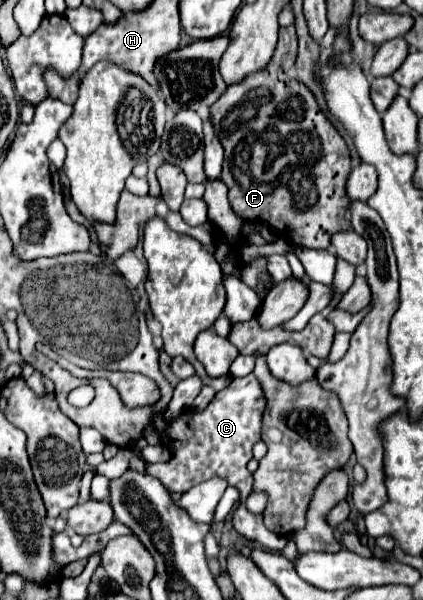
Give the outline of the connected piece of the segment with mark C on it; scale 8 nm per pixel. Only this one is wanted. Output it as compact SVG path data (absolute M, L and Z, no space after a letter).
M250 373L242 379L232 379L232 383L222 389L220 393L216 393L216 397L210 401L210 405L204 409L204 411L184 411L182 415L166 421L164 413L166 413L166 407L162 411L158 411L158 415L154 415L154 431L158 433L160 441L164 447L170 449L172 453L172 459L168 463L154 463L154 465L146 465L146 471L158 479L162 479L162 483L166 485L166 489L170 489L172 493L176 495L182 495L186 493L190 487L202 483L202 481L208 481L212 477L222 477L228 481L228 485L236 487L240 491L240 501L238 501L238 507L234 511L234 517L232 517L232 525L234 525L234 531L242 537L246 537L248 541L258 541L262 547L268 547L270 551L282 551L286 547L286 537L280 537L280 535L274 535L272 531L268 531L262 523L262 515L256 515L256 513L250 513L246 509L246 499L248 495L252 493L252 475L248 473L246 469L246 463L252 459L252 445L256 441L260 441L262 437L262 415L266 411L266 397L264 397L264 391L258 383L258 379Z

